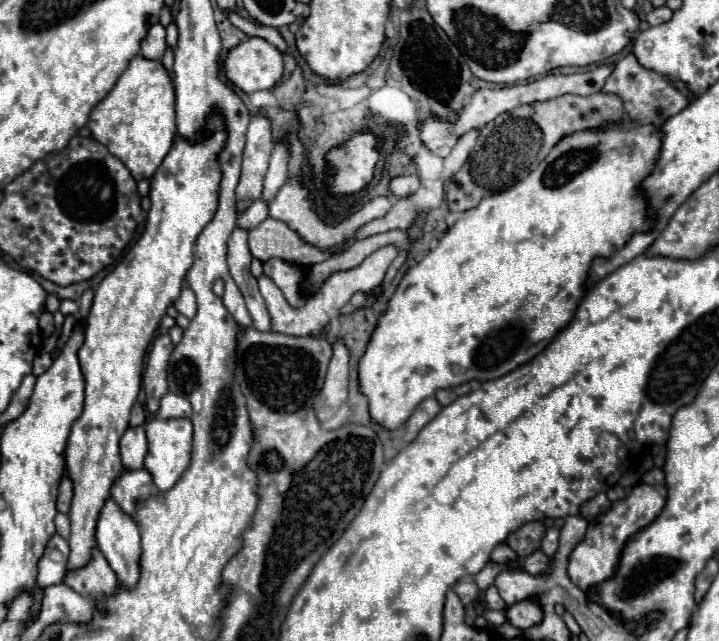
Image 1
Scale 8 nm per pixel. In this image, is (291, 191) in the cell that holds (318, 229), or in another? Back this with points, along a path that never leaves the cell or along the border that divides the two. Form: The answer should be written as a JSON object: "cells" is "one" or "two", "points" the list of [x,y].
{"cells":"one","points":[[299,211]]}

